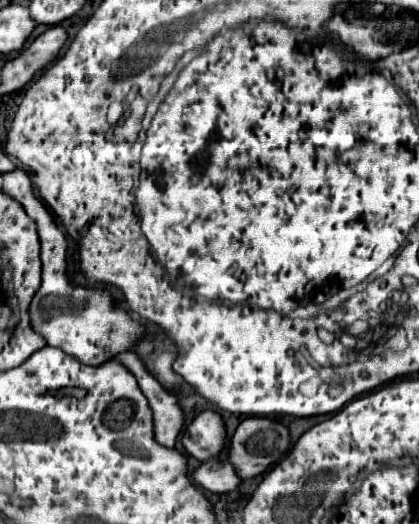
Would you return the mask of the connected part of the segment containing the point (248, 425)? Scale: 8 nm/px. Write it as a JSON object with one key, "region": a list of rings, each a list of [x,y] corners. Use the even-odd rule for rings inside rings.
{"region":[[[249,417],[245,421],[239,423],[239,427],[235,429],[231,443],[229,443],[229,451],[227,451],[227,459],[229,463],[235,467],[235,473],[243,479],[255,477],[265,473],[271,465],[275,465],[287,451],[289,451],[289,431],[287,427],[283,427],[277,421],[271,421],[267,417]]]}

